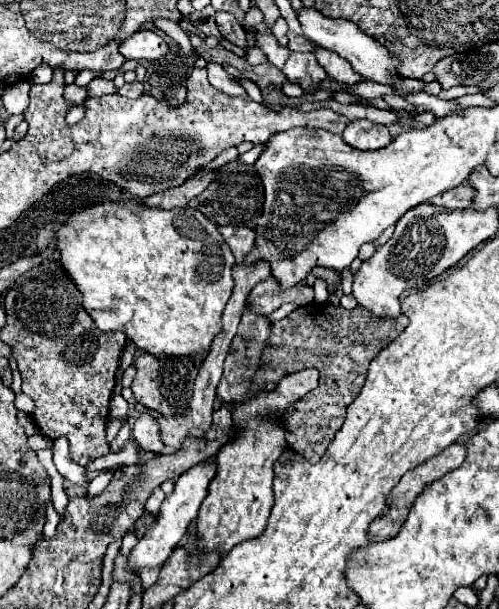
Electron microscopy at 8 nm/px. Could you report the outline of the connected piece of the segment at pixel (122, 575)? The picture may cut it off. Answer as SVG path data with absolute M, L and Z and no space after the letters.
M119 552L117 554L117 558L115 558L115 568L113 568L113 580L117 580L117 582L133 582L133 574L131 572L127 572L127 564L125 564L127 560L125 560L125 556L123 556L123 552Z

